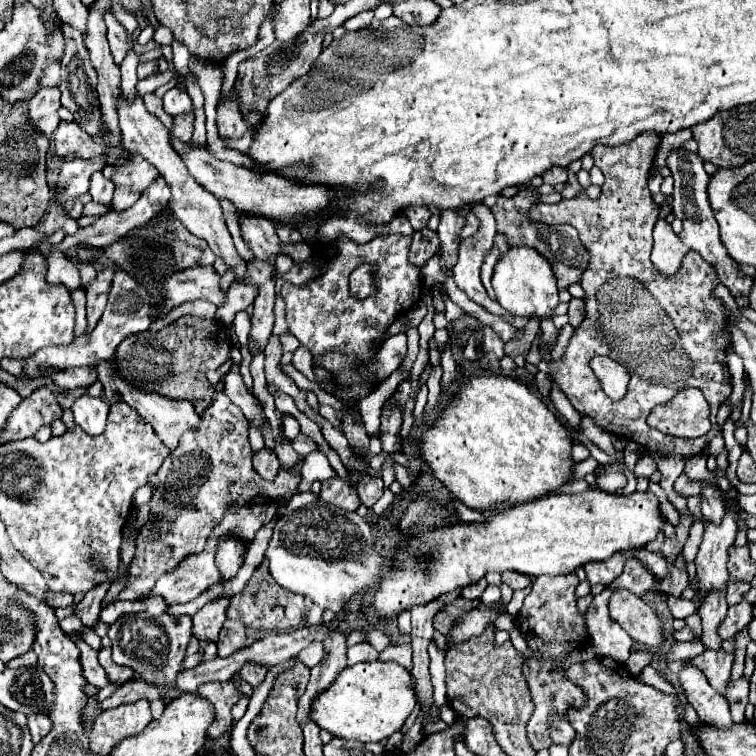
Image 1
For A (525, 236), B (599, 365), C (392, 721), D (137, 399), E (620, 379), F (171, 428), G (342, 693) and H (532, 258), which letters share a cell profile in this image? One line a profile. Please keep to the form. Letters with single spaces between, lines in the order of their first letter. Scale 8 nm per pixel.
A
B E
C G
D F
H

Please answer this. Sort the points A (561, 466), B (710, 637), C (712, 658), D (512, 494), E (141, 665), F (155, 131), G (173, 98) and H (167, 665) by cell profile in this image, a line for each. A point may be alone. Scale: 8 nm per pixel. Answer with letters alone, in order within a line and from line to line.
A D
B
C
E H
F
G

